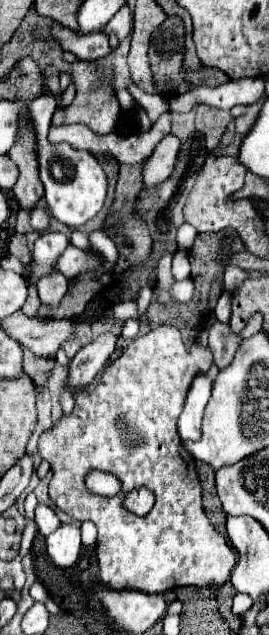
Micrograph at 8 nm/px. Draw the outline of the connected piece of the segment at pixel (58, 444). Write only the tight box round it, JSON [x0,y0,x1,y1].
[39,325,237,593]

